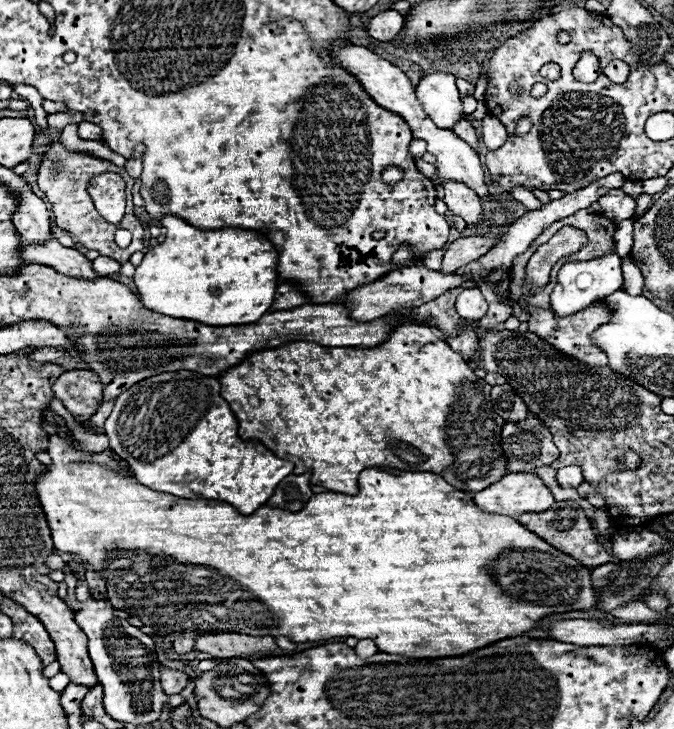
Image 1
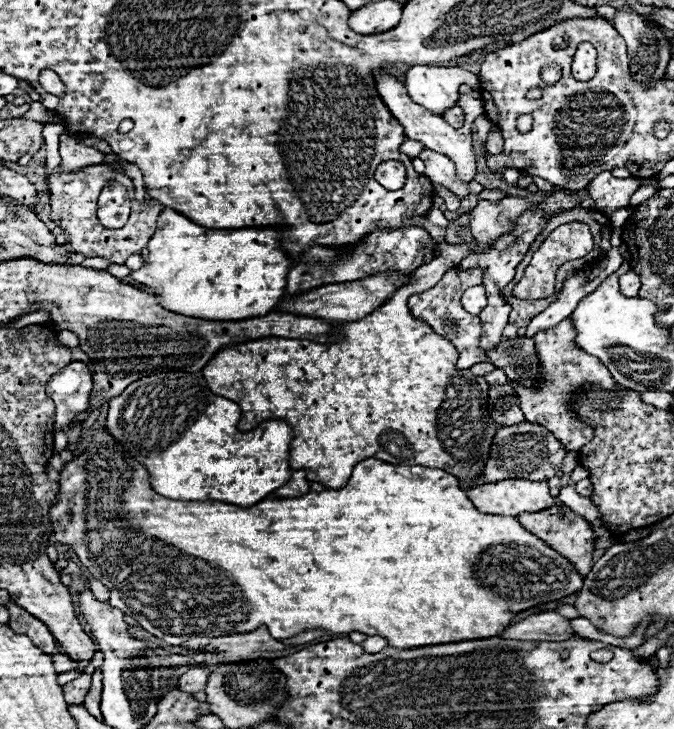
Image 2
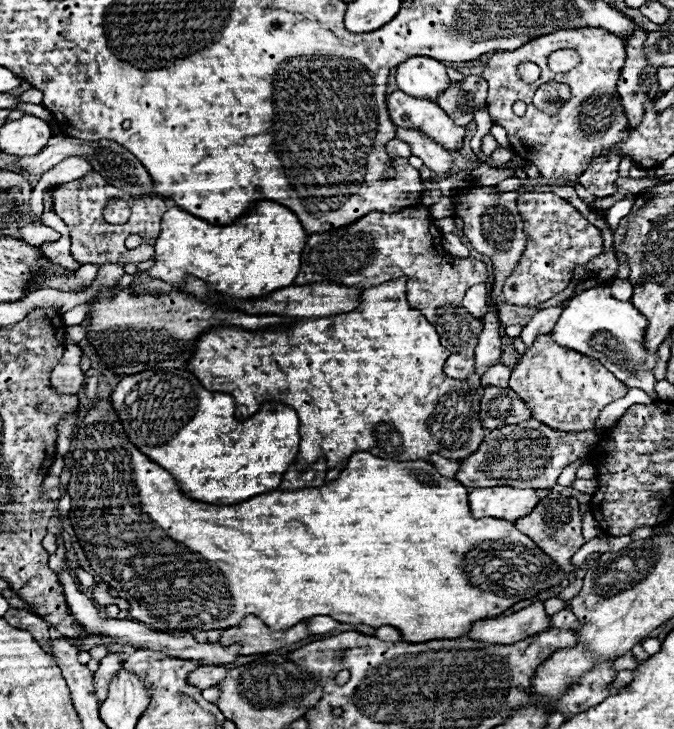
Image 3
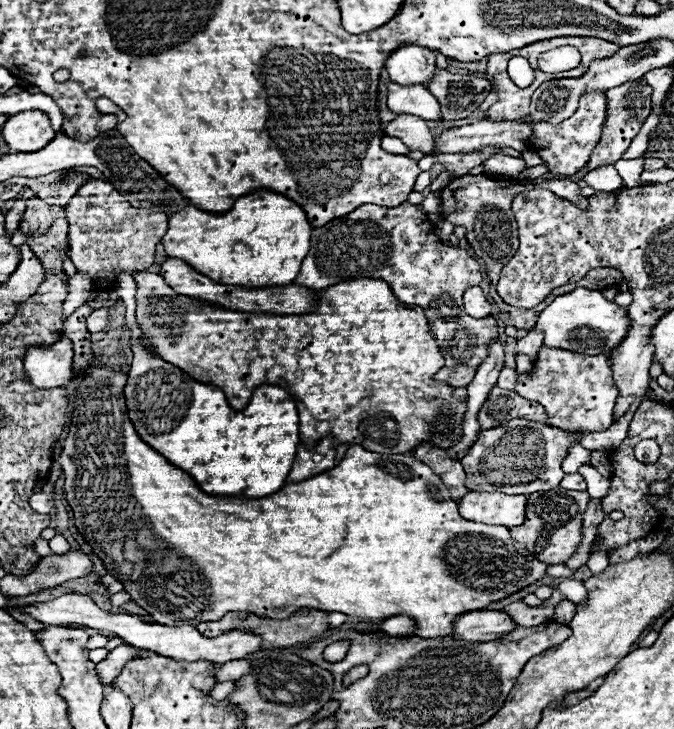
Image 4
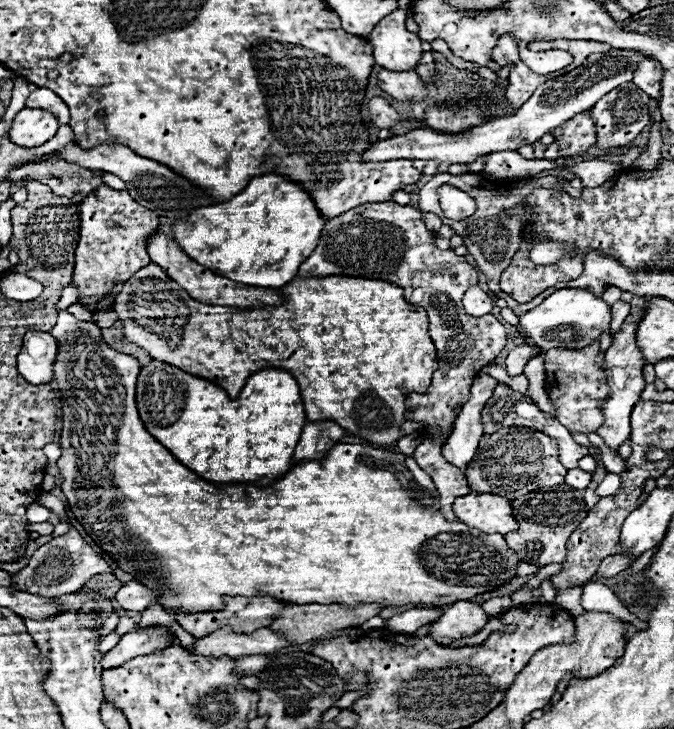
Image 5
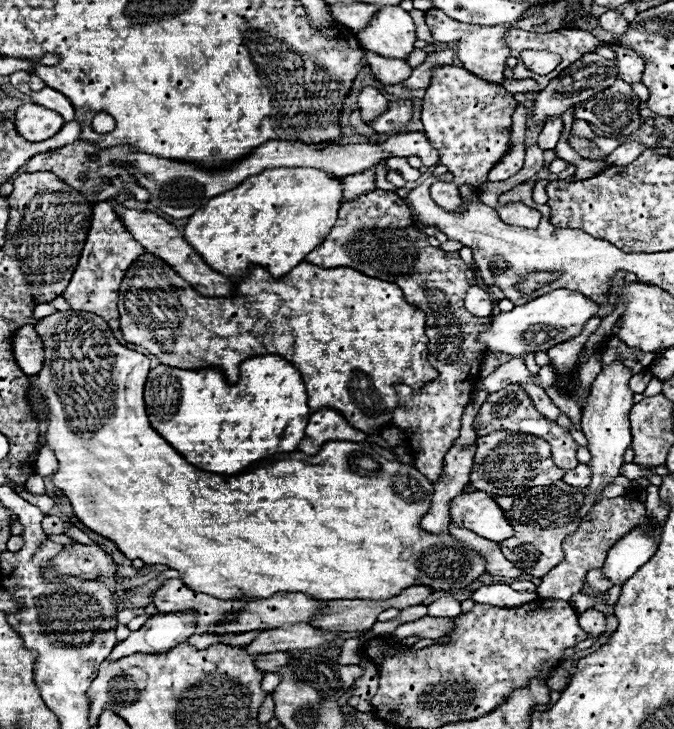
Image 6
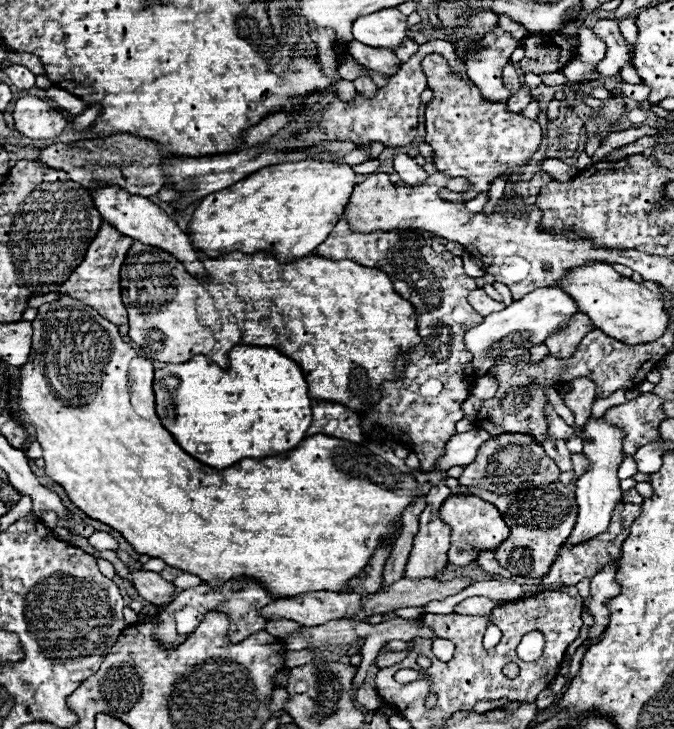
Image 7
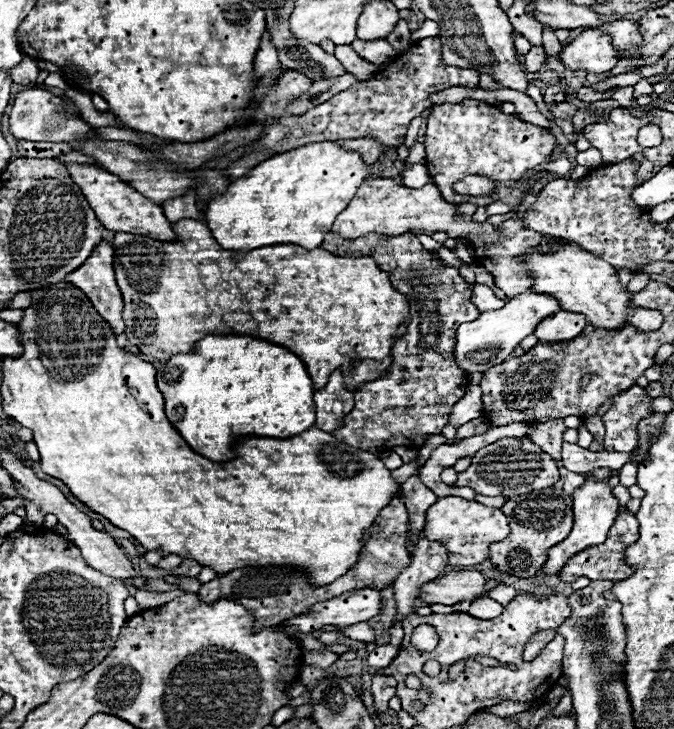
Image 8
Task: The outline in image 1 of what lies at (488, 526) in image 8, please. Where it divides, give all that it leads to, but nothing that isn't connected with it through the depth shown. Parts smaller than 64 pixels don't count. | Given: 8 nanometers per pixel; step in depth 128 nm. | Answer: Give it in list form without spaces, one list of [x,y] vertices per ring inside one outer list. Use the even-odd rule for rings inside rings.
[[[506,474],[492,486],[474,494],[480,510],[518,518],[524,512],[544,512],[552,508],[554,496],[536,474]]]

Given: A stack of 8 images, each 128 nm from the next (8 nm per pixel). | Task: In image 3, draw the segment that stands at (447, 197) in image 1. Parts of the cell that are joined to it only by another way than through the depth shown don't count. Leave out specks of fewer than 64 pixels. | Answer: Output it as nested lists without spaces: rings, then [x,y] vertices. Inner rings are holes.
[[[396,126],[396,138],[408,142],[412,154],[418,156],[430,170],[434,170],[438,174],[444,174],[444,172],[452,170],[450,154],[440,144],[436,144],[434,140],[424,136],[418,128]]]

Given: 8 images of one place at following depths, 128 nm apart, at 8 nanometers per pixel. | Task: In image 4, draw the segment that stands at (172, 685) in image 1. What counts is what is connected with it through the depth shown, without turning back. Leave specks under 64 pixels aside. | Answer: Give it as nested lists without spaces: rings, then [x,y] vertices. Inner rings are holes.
[[[230,660],[230,662],[218,664],[216,680],[218,680],[218,682],[238,680],[240,676],[246,676],[246,672],[250,672],[250,662],[248,662],[248,660]]]

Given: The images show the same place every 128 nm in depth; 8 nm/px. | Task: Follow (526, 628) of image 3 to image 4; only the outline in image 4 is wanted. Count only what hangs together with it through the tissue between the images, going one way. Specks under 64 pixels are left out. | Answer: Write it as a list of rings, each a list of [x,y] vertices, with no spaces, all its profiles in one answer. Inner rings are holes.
[[[474,610],[456,616],[452,636],[456,640],[468,640],[468,642],[490,642],[498,636],[508,634],[510,628],[514,626],[516,626],[514,620],[504,612]]]

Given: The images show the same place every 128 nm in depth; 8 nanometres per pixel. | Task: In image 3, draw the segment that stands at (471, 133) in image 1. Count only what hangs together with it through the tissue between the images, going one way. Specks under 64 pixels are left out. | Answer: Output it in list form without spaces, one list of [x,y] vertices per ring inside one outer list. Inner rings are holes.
[[[466,76],[462,82],[452,82],[440,96],[438,104],[458,126],[472,122],[474,112],[486,104],[488,82],[482,76]]]

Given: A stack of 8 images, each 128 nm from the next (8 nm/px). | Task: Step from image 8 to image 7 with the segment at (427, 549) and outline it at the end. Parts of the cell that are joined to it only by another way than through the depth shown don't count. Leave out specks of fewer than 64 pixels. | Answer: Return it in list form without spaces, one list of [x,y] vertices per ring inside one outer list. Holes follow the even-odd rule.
[[[436,472],[436,474],[422,474],[418,476],[418,480],[430,480],[432,482],[432,488],[430,492],[426,494],[426,510],[422,512],[420,516],[420,530],[418,534],[414,536],[414,546],[412,546],[412,552],[408,556],[408,562],[406,562],[406,568],[404,568],[404,578],[408,580],[420,580],[420,578],[436,578],[446,562],[448,562],[448,548],[450,548],[450,528],[446,528],[446,524],[442,524],[440,520],[440,506],[442,506],[442,500],[446,500],[446,496],[450,496],[450,490],[448,486],[444,484],[444,478],[448,474],[446,472]]]

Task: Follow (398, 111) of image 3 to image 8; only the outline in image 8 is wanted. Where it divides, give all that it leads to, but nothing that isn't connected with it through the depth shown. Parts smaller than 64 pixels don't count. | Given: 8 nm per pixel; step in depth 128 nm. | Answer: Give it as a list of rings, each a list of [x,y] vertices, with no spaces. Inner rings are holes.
[[[356,38],[352,44],[350,44],[364,60],[376,64],[378,68],[384,68],[386,64],[390,64],[390,60],[394,60],[396,56],[396,50],[382,38],[378,40],[360,40]]]

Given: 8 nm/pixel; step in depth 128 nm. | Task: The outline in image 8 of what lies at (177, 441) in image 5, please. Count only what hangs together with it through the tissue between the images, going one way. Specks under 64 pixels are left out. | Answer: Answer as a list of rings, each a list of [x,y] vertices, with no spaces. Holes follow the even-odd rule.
[[[216,334],[204,336],[192,354],[176,354],[158,368],[156,384],[166,400],[166,416],[172,426],[182,434],[182,438],[202,456],[222,462],[230,460],[232,444],[240,436],[270,436],[270,438],[290,438],[306,432],[316,422],[314,408],[314,386],[306,372],[304,362],[290,350],[270,344],[266,340],[256,340],[244,334]]]

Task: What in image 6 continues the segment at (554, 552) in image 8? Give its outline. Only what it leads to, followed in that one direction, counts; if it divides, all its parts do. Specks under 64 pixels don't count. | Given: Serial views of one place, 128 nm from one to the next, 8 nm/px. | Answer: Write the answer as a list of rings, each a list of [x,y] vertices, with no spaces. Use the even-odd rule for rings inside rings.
[[[614,362],[606,368],[602,368],[602,372],[592,382],[592,390],[590,390],[588,402],[582,412],[582,422],[580,422],[582,432],[588,438],[588,450],[592,454],[592,458],[588,462],[588,466],[592,470],[592,482],[584,492],[584,502],[596,504],[598,500],[602,500],[604,488],[610,486],[616,476],[620,476],[620,466],[624,464],[622,456],[624,456],[626,448],[630,448],[630,442],[632,442],[628,412],[634,404],[634,400],[632,400],[634,392],[628,388],[630,376],[632,376],[630,370],[626,370],[622,364]]]

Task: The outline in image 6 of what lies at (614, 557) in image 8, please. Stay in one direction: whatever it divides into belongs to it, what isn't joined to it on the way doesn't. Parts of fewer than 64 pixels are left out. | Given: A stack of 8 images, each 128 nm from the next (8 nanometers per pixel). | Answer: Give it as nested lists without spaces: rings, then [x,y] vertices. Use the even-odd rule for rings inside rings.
[[[618,496],[612,500],[600,500],[588,514],[588,518],[580,524],[580,528],[576,532],[572,532],[570,536],[566,536],[562,548],[564,548],[564,560],[552,568],[542,582],[538,584],[538,594],[540,598],[548,598],[548,600],[568,600],[572,598],[576,592],[582,590],[584,586],[584,578],[588,570],[600,568],[606,552],[620,540],[624,538],[638,522],[642,522],[646,516],[646,508],[640,500],[630,498],[630,496]]]

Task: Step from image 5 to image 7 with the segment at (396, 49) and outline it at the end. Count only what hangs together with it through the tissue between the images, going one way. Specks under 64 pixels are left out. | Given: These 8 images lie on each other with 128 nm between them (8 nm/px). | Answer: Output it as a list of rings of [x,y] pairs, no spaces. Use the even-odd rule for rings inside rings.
[[[384,8],[362,16],[352,26],[354,40],[374,48],[398,48],[406,38],[406,16],[396,8]]]

